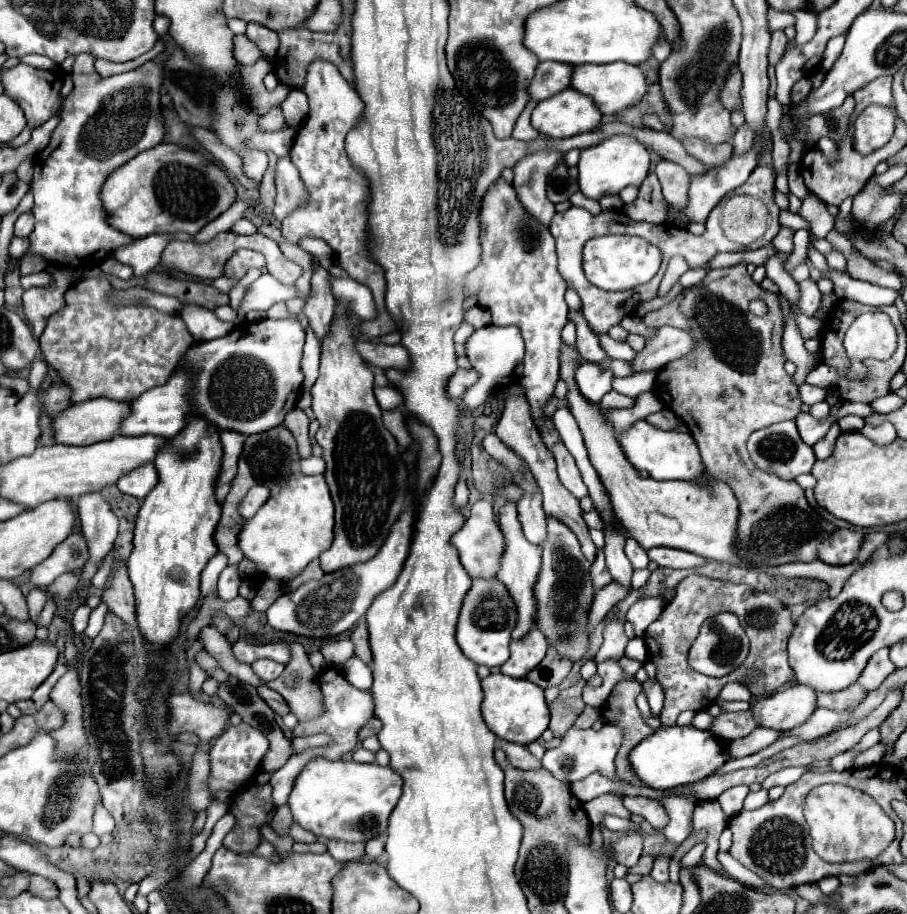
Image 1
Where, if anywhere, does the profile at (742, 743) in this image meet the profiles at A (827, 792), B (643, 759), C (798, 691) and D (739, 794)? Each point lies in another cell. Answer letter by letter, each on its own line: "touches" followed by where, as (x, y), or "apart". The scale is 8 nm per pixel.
A: apart
B: touches (724, 751)
C: touches (769, 728)
D: apart

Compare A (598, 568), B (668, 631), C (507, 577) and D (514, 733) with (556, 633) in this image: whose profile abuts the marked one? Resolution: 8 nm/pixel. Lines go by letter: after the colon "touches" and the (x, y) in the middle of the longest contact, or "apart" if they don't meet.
A: touches (590, 577)
B: apart
C: touches (535, 586)
D: apart

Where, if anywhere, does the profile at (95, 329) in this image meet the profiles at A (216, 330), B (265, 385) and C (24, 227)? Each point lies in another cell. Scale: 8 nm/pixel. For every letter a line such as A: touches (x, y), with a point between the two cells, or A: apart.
A: touches (186, 327)
B: touches (152, 387)
C: apart

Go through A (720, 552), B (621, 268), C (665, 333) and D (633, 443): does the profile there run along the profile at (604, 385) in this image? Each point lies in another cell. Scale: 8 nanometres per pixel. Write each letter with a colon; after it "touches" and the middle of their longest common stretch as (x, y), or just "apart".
A: touches (578, 387)
B: apart
C: apart
D: apart

